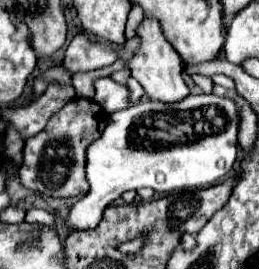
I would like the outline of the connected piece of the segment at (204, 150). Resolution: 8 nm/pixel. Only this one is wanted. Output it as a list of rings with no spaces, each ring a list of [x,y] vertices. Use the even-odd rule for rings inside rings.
[[[190,94],[172,104],[146,100],[114,112],[102,136],[88,148],[90,192],[72,206],[66,220],[68,230],[96,228],[104,208],[126,190],[148,186],[160,194],[178,194],[218,182],[236,162],[236,134],[236,104],[214,94]]]

